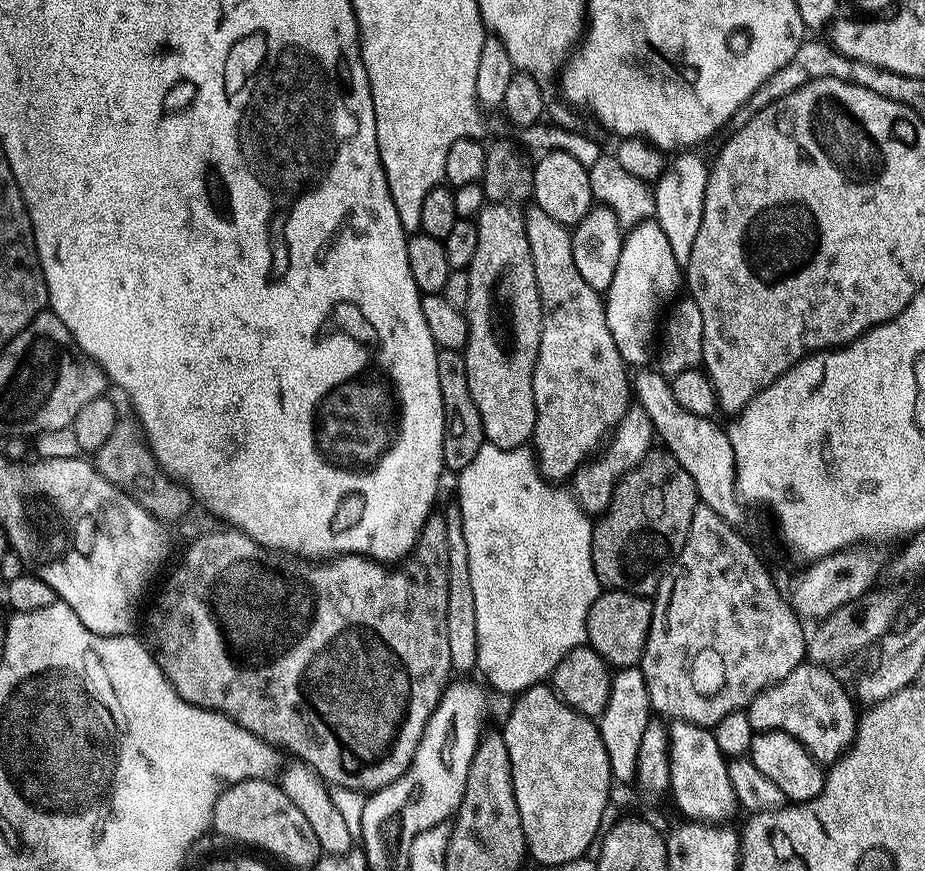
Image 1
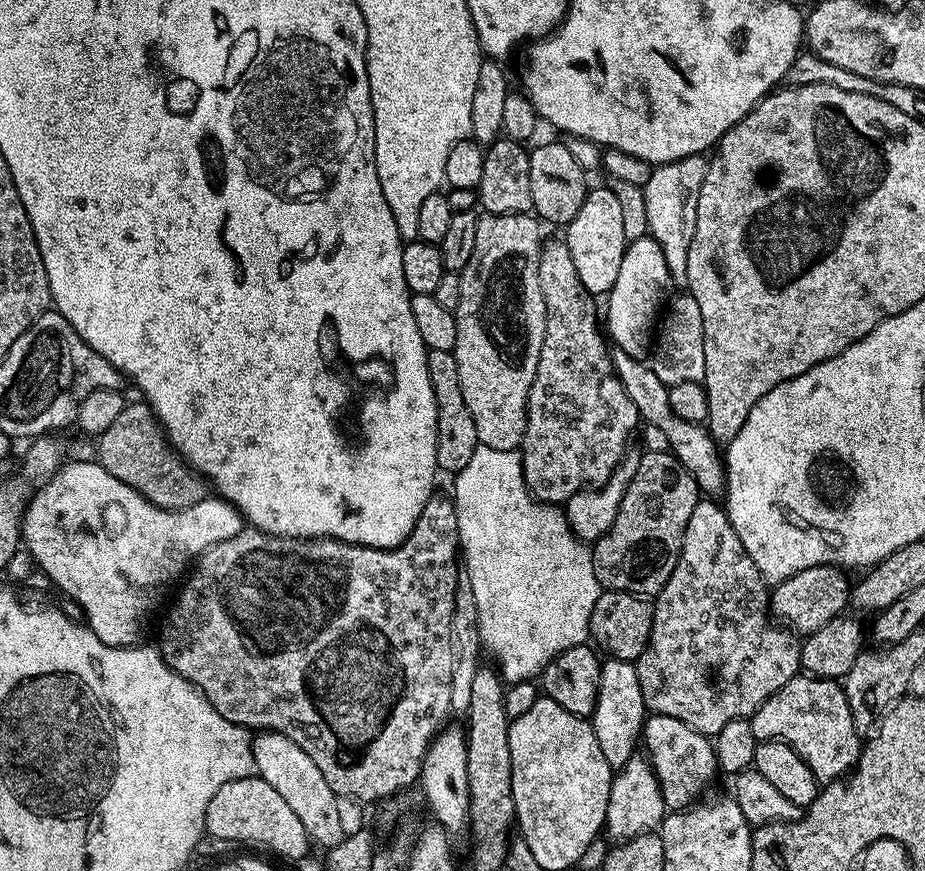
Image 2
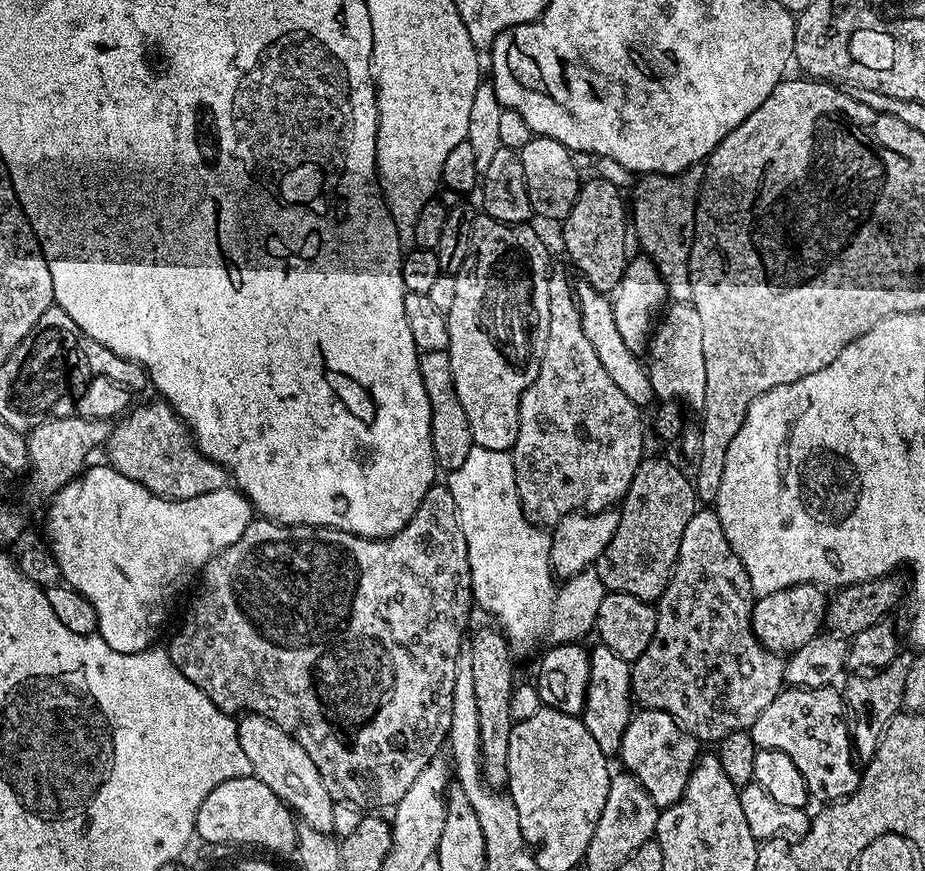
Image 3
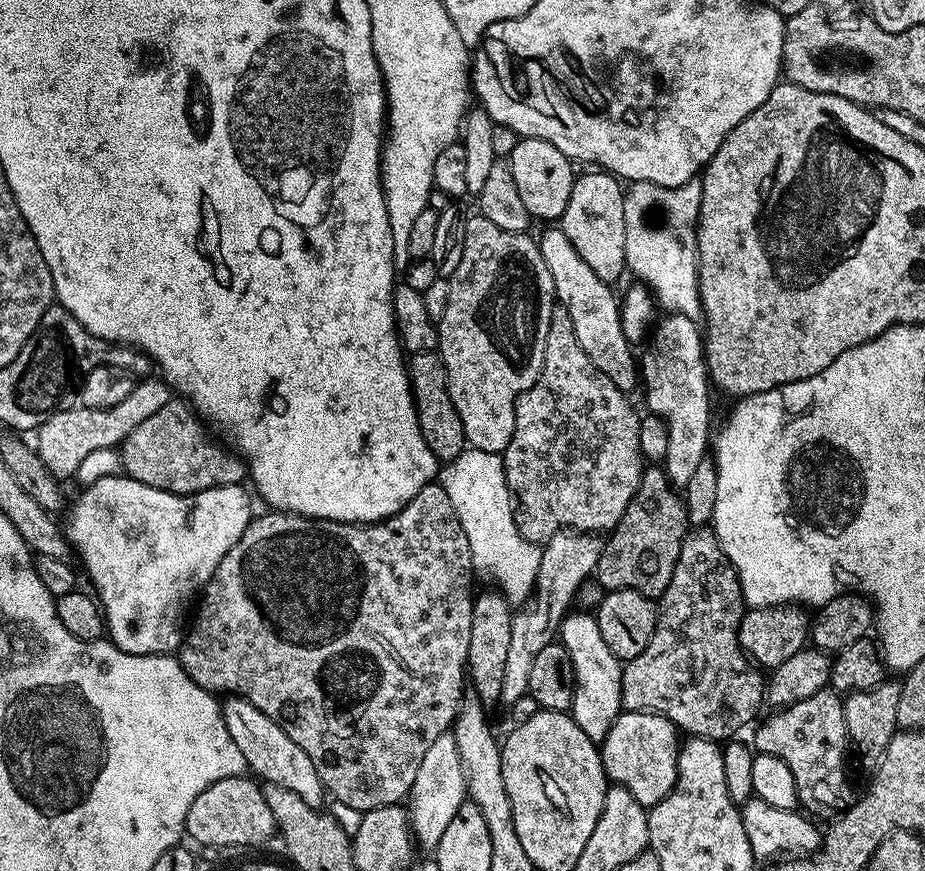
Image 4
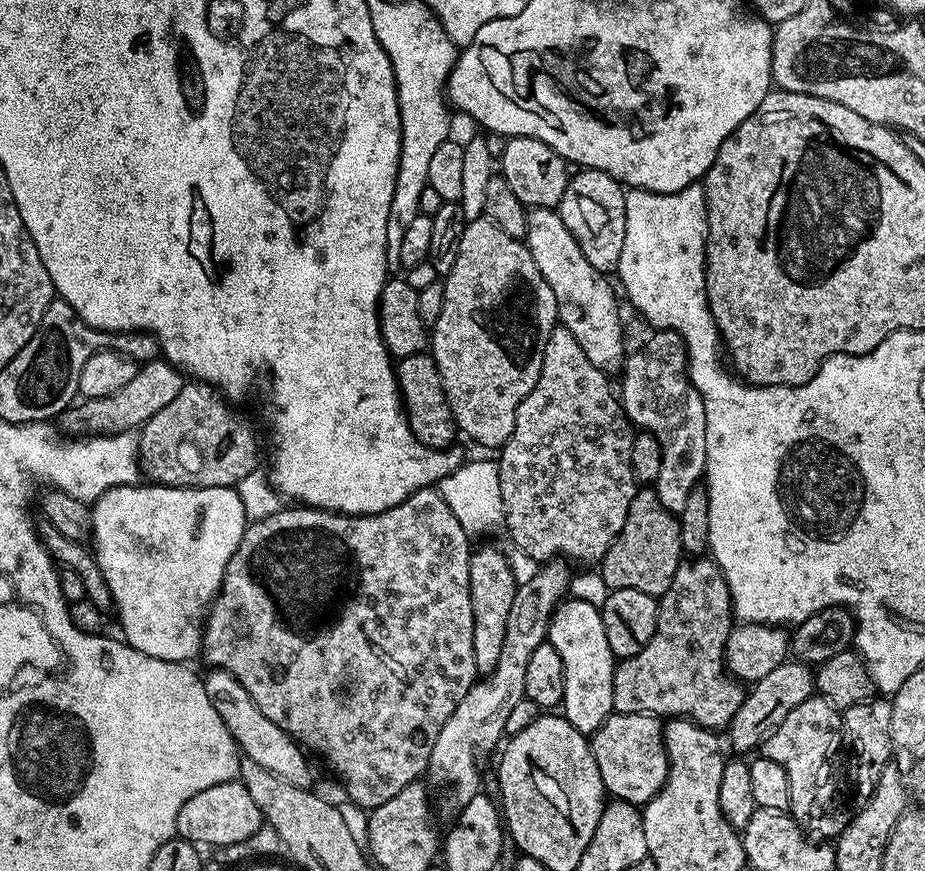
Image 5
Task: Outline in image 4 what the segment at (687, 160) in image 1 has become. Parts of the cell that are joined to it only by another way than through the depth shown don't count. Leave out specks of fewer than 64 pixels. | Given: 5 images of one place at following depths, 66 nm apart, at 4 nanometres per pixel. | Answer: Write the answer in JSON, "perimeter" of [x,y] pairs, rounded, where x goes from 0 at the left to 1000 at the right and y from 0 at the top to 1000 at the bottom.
{"perimeter":[[[756,206],[744,207],[732,216],[690,207],[680,210],[675,222],[678,311],[684,312],[686,320],[703,332],[710,350],[722,361],[752,365],[759,358],[752,290],[752,256],[758,232]]]}

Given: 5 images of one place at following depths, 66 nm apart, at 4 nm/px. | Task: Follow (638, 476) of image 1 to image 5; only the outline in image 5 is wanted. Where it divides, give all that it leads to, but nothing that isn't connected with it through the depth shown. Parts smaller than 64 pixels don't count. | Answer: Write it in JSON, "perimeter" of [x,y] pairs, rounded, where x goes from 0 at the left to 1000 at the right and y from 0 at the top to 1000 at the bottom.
{"perimeter":[[[693,559],[685,576],[681,576],[681,586],[668,618],[659,631],[655,631],[653,642],[648,644],[650,664],[657,669],[658,676],[694,677],[694,682],[712,687],[720,677],[724,677],[724,668],[736,646],[734,596],[722,588],[716,576],[711,576],[704,559]]]}

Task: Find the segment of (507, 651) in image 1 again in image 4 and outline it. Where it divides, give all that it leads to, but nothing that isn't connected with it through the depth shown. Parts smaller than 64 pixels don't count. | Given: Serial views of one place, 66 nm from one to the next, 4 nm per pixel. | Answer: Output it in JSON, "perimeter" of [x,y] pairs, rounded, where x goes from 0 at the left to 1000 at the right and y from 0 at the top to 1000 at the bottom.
{"perimeter":[[[507,513],[497,520],[495,527],[479,534],[474,555],[480,559],[482,567],[486,567],[495,599],[499,599],[499,608],[504,608],[504,618],[510,623],[514,660],[533,666],[537,670],[533,672],[550,695],[565,695],[579,674],[584,629],[566,620],[558,603],[556,571],[547,553],[544,522]]]}

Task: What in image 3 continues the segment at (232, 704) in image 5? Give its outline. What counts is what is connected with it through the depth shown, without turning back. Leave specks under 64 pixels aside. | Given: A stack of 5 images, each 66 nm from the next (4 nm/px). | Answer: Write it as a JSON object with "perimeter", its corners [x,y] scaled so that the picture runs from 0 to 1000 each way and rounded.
{"perimeter":[[[261,821],[255,837],[257,852],[262,852],[262,862],[266,870],[270,870],[272,890],[292,902],[301,916],[305,916],[305,921],[316,929],[325,947],[358,956],[363,920],[357,916],[357,907],[352,907],[352,898],[348,898],[348,889],[344,889],[344,879],[335,875],[335,866],[326,861],[324,853],[296,834],[296,829],[282,822]]]}

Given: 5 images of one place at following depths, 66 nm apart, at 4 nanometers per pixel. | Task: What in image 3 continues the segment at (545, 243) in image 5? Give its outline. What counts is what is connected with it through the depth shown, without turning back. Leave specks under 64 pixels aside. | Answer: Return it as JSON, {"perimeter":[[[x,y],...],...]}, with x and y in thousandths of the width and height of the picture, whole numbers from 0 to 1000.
{"perimeter":[[[630,324],[622,327],[623,349],[627,352],[629,361],[629,379],[634,379],[634,388],[638,388],[638,397],[642,397],[642,406],[646,406],[646,416],[655,424],[655,429],[659,429],[664,443],[681,457],[690,466],[697,466],[707,459],[707,451],[703,443],[701,424],[694,417],[693,410],[677,398],[677,393],[672,393],[672,383],[668,383],[668,374],[664,371],[664,356],[662,346],[654,336],[642,333],[642,328]]]}

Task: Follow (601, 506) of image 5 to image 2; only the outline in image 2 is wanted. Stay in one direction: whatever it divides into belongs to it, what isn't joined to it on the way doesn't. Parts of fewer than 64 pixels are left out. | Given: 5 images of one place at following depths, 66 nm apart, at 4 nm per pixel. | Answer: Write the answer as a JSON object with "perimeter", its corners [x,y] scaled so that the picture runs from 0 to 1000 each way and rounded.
{"perimeter":[[[589,279],[585,284],[582,324],[586,327],[586,342],[590,347],[590,383],[577,439],[571,449],[571,488],[560,518],[572,565],[586,579],[605,581],[621,567],[657,552],[680,518],[683,495],[693,481],[690,466],[681,462],[677,448],[672,448],[672,439],[662,425],[658,392],[650,375],[648,379],[644,374],[645,346],[636,336],[634,328],[629,328],[613,280]]]}

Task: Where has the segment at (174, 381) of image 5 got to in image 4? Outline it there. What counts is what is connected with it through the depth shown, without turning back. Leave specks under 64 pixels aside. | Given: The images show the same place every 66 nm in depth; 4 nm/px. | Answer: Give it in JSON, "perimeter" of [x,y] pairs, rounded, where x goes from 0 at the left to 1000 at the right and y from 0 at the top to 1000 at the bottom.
{"perimeter":[[[156,434],[141,448],[136,462],[128,462],[128,466],[118,468],[69,468],[66,473],[57,472],[52,483],[44,487],[38,497],[37,513],[43,520],[45,530],[62,551],[69,553],[71,549],[81,548],[84,535],[95,533],[103,519],[112,519],[116,514],[129,515],[141,494],[148,491],[162,475],[171,475],[179,462],[187,458],[187,447],[176,434]]]}

